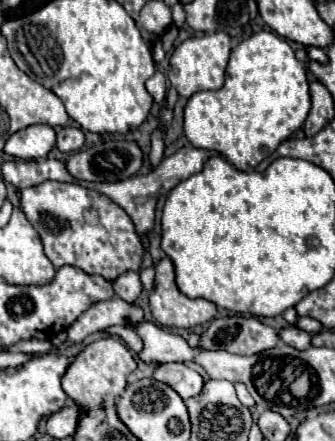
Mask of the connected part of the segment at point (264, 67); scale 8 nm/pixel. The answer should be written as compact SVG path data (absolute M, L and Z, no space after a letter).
M258 31L240 41L232 51L226 67L226 81L218 91L194 93L184 107L184 135L198 149L214 149L222 153L236 169L250 171L276 147L296 133L310 111L310 93L306 69L294 57L294 49L272 31Z

